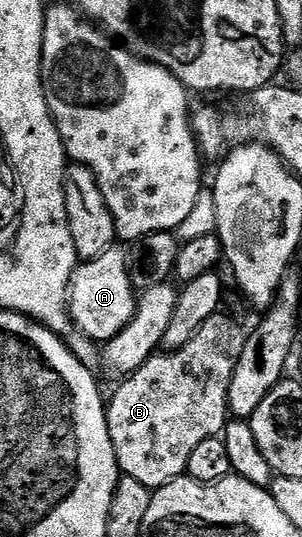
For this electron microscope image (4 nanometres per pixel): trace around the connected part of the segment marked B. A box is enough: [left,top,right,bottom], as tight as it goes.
[108,315,248,490]

